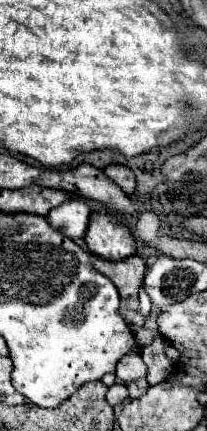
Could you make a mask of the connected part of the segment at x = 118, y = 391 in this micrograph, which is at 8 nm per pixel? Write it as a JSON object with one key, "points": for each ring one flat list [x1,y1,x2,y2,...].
{"points":[[115,383,115,385,111,385,109,387,109,391,107,391,107,403,111,405,111,407,115,407,117,403,123,403,123,401,127,401,129,399,129,393,127,393,127,385,125,383]]}

